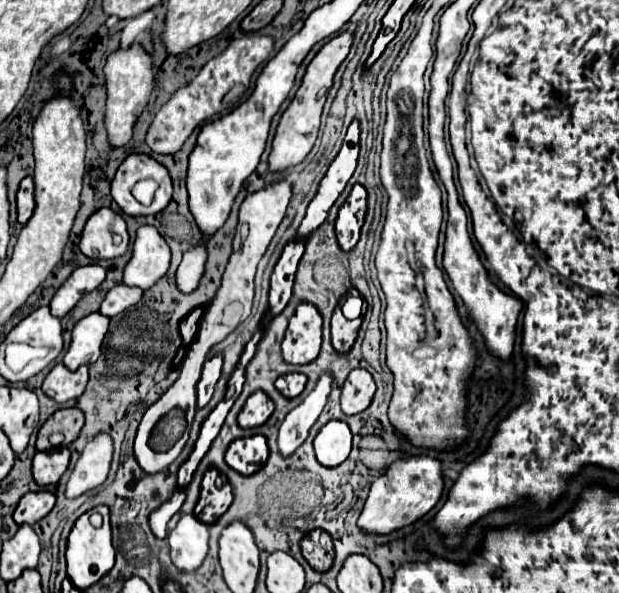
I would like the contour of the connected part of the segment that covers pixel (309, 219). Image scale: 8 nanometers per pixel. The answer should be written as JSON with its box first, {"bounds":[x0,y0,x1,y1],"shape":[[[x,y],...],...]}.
{"bounds":[296,120,360,238],"shape":[[[354,120],[348,126],[348,132],[346,132],[346,138],[344,138],[344,144],[342,144],[338,156],[330,164],[326,176],[320,182],[320,188],[318,188],[314,200],[308,206],[308,212],[298,228],[296,238],[308,238],[310,232],[326,220],[328,210],[332,208],[336,198],[342,194],[344,186],[348,184],[348,180],[352,178],[352,174],[356,170],[356,160],[358,160],[358,150],[360,150],[358,140],[360,140],[360,124],[358,124],[358,120]]]}

